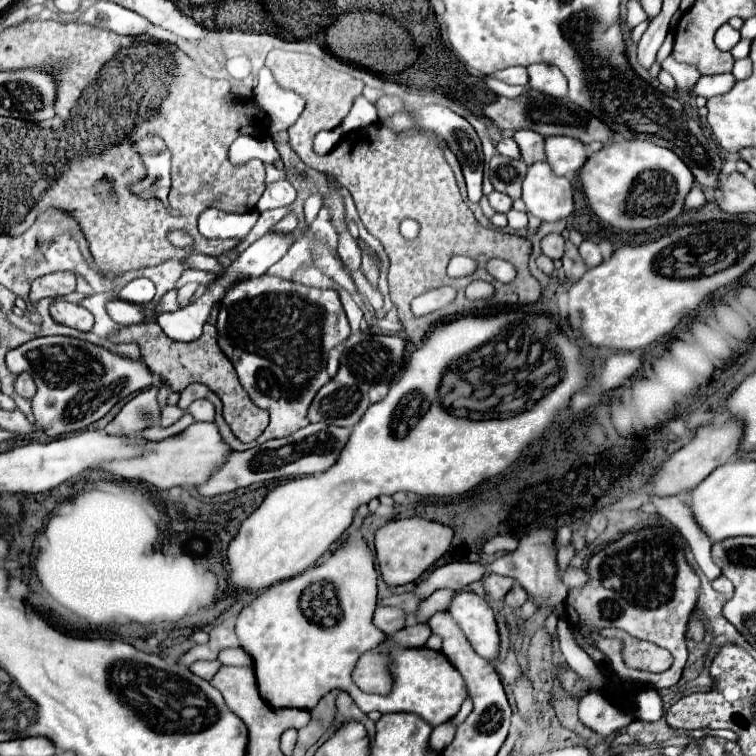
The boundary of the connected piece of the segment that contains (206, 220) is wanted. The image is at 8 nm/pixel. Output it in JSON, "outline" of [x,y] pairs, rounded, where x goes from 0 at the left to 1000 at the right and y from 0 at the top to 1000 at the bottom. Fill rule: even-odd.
{"outline":[[[276,275],[263,288],[263,304],[269,312],[313,315],[319,320],[324,317],[324,312],[340,294],[340,286],[343,286],[340,278],[327,280],[327,283],[303,283],[287,275]]]}

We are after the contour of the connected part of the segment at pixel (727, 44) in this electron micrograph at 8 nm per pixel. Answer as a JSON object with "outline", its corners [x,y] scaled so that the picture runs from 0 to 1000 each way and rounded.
{"outline":[[[956,32],[946,45],[946,61],[951,66],[967,66],[978,56],[978,40],[967,37],[964,32]]]}

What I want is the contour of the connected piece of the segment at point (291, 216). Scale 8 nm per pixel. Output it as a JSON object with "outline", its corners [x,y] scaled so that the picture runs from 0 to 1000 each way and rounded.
{"outline":[[[382,278],[377,288],[361,299],[364,307],[388,307],[390,302],[393,302],[393,283],[388,278]]]}

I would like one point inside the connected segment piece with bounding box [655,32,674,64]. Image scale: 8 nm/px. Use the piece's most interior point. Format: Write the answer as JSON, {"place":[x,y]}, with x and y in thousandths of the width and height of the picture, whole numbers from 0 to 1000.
{"place":[881,63]}

